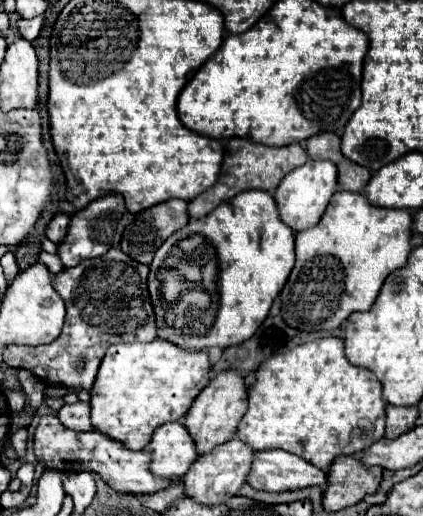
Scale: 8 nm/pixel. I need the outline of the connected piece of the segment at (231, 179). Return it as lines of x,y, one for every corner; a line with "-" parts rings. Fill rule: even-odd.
234,137
234,139
226,141
222,173
220,173
216,185
210,187
208,191
200,193
194,201
190,201
188,215
204,217
208,211
212,211
214,207
218,207
224,201
230,201
234,195
238,195
246,189
264,189
272,195
288,171
292,171
308,161
304,151
306,149
296,141
286,147
268,147
268,145
260,145
260,143
254,143
252,139
242,139
242,137

